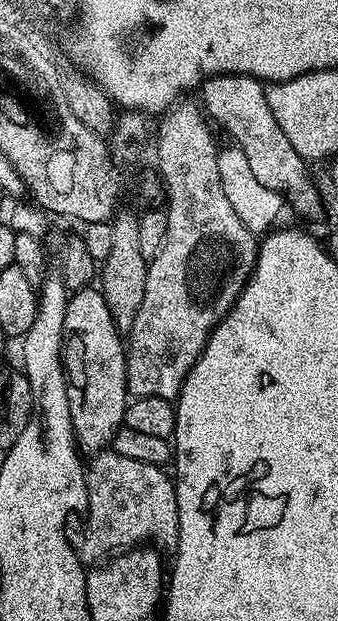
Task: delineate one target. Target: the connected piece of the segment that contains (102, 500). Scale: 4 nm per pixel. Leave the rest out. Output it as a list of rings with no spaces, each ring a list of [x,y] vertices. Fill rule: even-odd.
[[[114,450],[95,452],[87,460],[88,477],[88,520],[84,523],[84,544],[79,544],[78,554],[85,564],[96,565],[101,561],[129,550],[145,541],[151,541],[157,548],[175,548],[178,537],[178,505],[176,504],[176,485],[163,466],[147,464],[145,461],[120,456]]]

